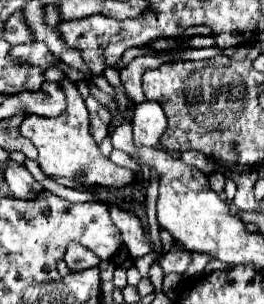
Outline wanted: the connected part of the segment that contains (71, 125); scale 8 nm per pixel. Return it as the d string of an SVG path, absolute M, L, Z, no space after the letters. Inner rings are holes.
M69 80L61 82L63 92L69 100L69 110L57 118L43 118L43 116L27 116L21 124L21 134L27 136L35 148L39 150L39 166L47 176L61 176L61 178L75 178L81 184L97 184L105 188L125 188L137 182L137 174L129 168L121 168L113 164L107 156L101 154L97 142L89 130L89 110L77 90L75 84Z

